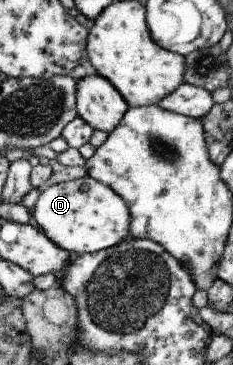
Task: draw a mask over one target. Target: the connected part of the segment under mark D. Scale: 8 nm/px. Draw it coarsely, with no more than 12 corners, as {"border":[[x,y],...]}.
{"border":[[88,176],[39,191],[31,223],[75,255],[128,236],[127,205]]}

